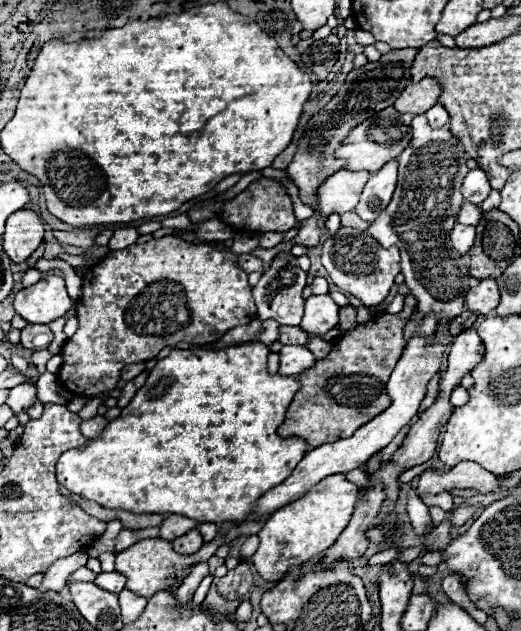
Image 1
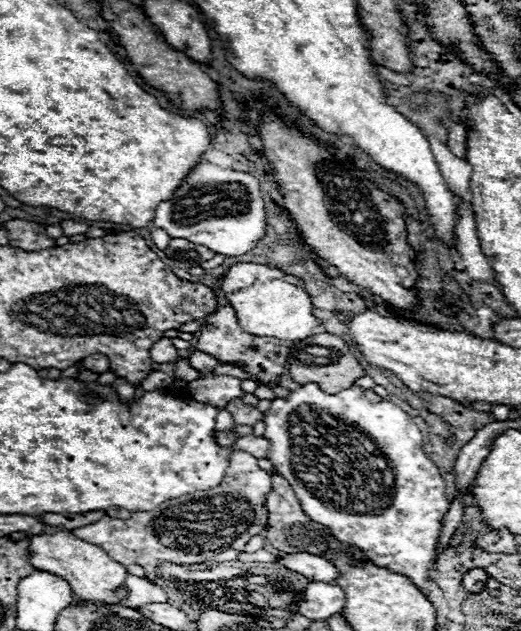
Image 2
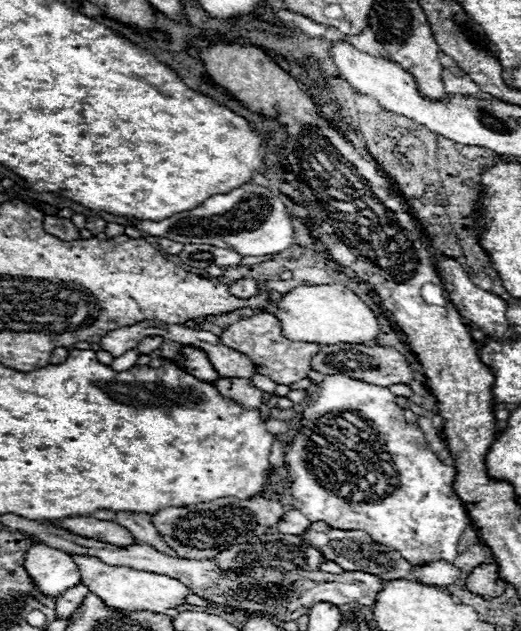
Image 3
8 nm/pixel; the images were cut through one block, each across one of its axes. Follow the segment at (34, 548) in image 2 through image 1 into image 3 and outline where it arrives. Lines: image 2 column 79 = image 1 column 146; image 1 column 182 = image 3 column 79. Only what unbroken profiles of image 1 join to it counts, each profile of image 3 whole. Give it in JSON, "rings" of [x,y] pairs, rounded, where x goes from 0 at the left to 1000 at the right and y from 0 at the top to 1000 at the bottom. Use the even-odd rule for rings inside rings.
{"rings":[[[142,878],[138,881],[157,922],[165,929],[173,929],[173,935],[180,941],[188,941],[211,964],[226,964],[226,967],[284,967],[296,973],[311,973],[322,964],[342,964],[353,960],[353,948],[365,941],[361,929],[353,929],[345,919],[326,916],[319,910],[296,910],[296,906],[280,906],[280,903],[257,903],[246,897],[207,897],[200,891],[192,891],[180,881],[161,881]]]}

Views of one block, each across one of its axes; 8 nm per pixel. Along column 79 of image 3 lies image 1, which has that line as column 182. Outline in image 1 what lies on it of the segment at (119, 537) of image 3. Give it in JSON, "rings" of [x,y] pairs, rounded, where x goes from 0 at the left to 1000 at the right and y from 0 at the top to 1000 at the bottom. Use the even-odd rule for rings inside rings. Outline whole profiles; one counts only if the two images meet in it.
{"rings":[[[326,815],[322,821],[311,824],[303,849],[311,856],[334,856],[342,849],[353,849],[357,843],[365,843],[376,834],[380,834],[380,827],[369,827],[365,821],[353,821],[353,818],[342,818],[342,815]]]}

